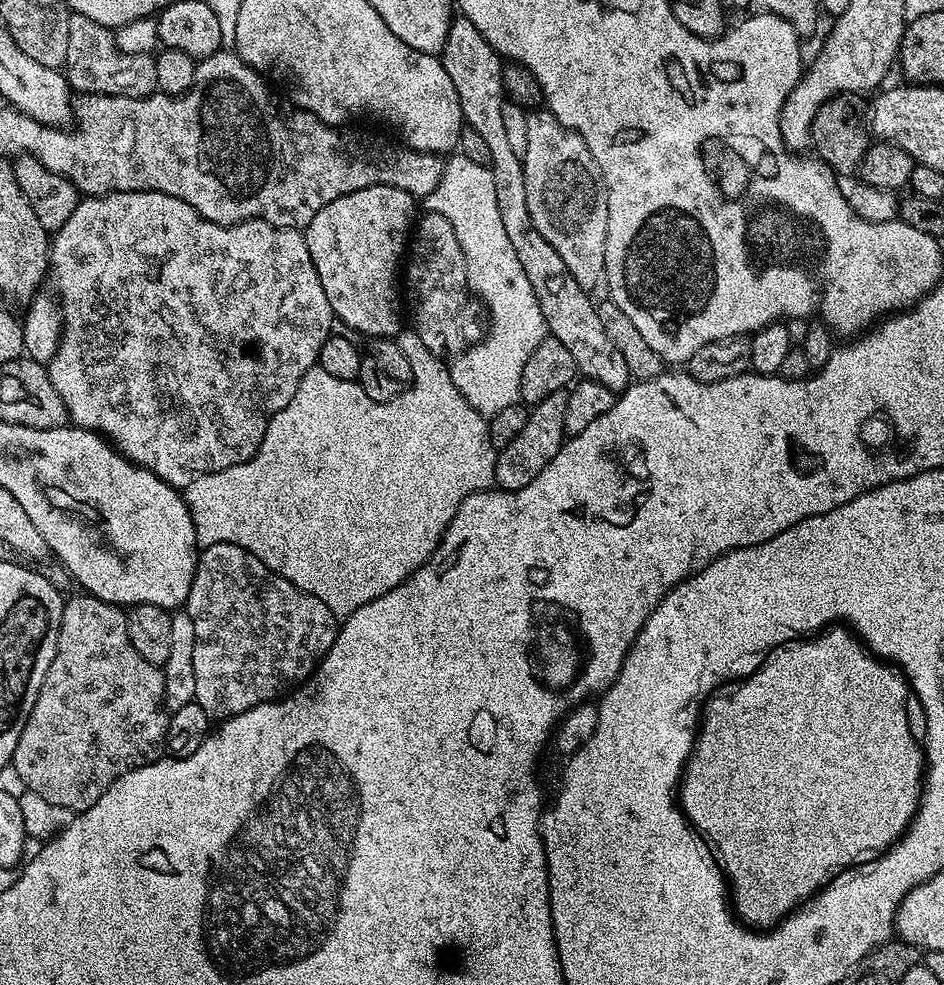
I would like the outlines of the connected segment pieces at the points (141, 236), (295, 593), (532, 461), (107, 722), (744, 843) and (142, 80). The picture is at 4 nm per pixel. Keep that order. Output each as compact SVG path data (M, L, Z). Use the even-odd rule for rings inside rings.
M111 192L105 196L90 196L81 199L79 206L74 210L74 214L70 214L70 218L66 218L66 226L62 226L51 237L50 280L56 283L54 296L58 301L62 327L60 344L56 347L56 353L52 355L52 359L47 361L46 367L50 382L54 384L54 390L58 392L58 398L62 398L62 402L66 406L68 420L77 428L85 428L88 432L96 432L99 436L103 436L105 440L114 445L116 451L125 460L130 460L137 464L139 468L152 472L159 480L172 485L177 490L187 488L190 482L194 482L206 474L214 474L218 470L238 466L252 458L266 434L266 426L270 426L274 414L278 414L278 410L282 410L286 406L286 402L290 402L290 398L294 398L294 390L298 390L298 382L302 382L302 378L311 368L317 367L322 346L326 342L326 338L333 335L334 332L334 328L332 328L332 324L334 325L332 307L326 298L326 290L322 290L322 278L318 278L318 270L310 258L310 250L304 241L303 231L295 228L279 228L273 224L268 224L265 220L244 220L240 224L215 224L206 218L202 218L198 214L198 210L194 210L186 202L161 192Z
M210 544L197 555L186 610L190 614L190 622L194 622L194 694L196 695L194 702L202 706L202 710L206 710L208 717L216 722L223 722L229 716L237 716L268 700L283 697L289 690L307 681L315 672L321 658L330 650L338 627L338 617L330 610L330 606L326 606L326 602L314 598L314 594L306 594L298 586L294 586L289 580L267 568L258 558L254 558L254 554L242 550L242 546L233 544Z
M567 391L550 394L550 398L542 398L542 402L531 405L526 424L519 431L518 436L505 449L497 451L494 466L495 487L501 492L522 490L522 486L530 486L542 469L558 454L564 445L566 433L566 402Z
M69 595L65 599L54 658L50 662L50 670L46 670L46 678L42 678L42 686L38 690L34 710L30 710L30 714L26 718L26 726L22 726L22 734L18 734L18 746L14 746L10 765L14 770L18 770L25 789L33 791L34 794L40 794L47 802L69 807L76 814L94 806L94 802L98 802L98 798L102 798L102 794L106 794L106 790L114 781L122 778L122 774L152 764L165 755L164 739L169 717L169 713L164 707L164 673L161 665L146 662L146 658L142 658L142 654L138 654L138 650L134 650L134 646L130 642L130 634L126 630L128 617L125 609L121 605L111 604L96 596L79 595L72 597Z
M832 626L827 630L821 631L819 634L812 634L807 638L790 640L787 644L776 645L775 648L771 649L771 651L763 657L762 663L751 676L743 677L739 683L729 688L732 688L729 692L721 691L719 694L716 694L721 694L721 696L713 695L711 699L703 705L702 719L699 721L698 731L696 733L696 743L692 745L692 754L689 756L688 762L684 766L678 785L678 803L684 815L687 816L688 820L692 823L693 828L708 841L708 846L712 849L726 877L726 884L730 889L730 900L734 905L735 915L739 917L747 927L753 930L771 930L789 914L797 911L805 901L815 896L824 885L831 884L832 879L834 879L838 873L857 864L866 864L869 860L875 860L881 852L887 852L888 849L907 832L908 825L911 824L912 817L916 814L916 805L920 803L922 788L919 783L912 784L912 779L914 779L916 775L919 777L922 772L922 748L921 745L920 748L916 745L916 736L912 733L911 726L908 725L908 696L910 700L910 685L908 681L904 679L903 675L901 675L891 663L881 662L877 659L877 657L869 652L867 647L844 626Z
M72 12L68 18L68 25L70 38L66 38L66 58L62 71L73 93L144 98L157 91L155 55L124 53L116 45L113 29L103 28L98 22L86 18L86 14Z

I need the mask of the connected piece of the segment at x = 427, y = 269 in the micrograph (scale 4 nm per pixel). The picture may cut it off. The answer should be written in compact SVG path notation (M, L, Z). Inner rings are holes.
M425 211L423 215L415 221L410 233L410 251L406 256L406 312L412 315L411 331L422 338L426 350L444 358L447 352L456 354L477 343L486 331L486 320L481 305L470 295L462 246L458 246L458 238L454 238L454 226L450 226L442 214Z

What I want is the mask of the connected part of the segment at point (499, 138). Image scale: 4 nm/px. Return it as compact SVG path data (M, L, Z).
M461 15L453 19L450 34L446 34L446 46L438 55L446 74L450 74L450 82L454 82L454 90L458 90L465 125L474 129L490 149L494 195L498 201L498 214L502 217L502 227L510 237L514 254L518 254L518 262L522 262L522 270L526 270L526 278L530 278L530 290L534 290L538 306L542 306L542 318L548 327L548 335L558 338L558 342L562 342L562 346L574 354L577 373L583 379L602 382L602 386L617 394L623 392L630 383L628 367L622 354L618 354L614 342L610 342L606 335L598 319L594 300L588 297L591 295L582 286L578 286L578 282L574 282L558 250L554 250L554 246L550 246L550 242L538 234L538 226L534 226L534 218L530 218L530 210L526 206L524 162L508 145L502 119L502 106L506 103L502 86L502 57L490 46L490 42L486 42L486 38L482 38L474 22Z

